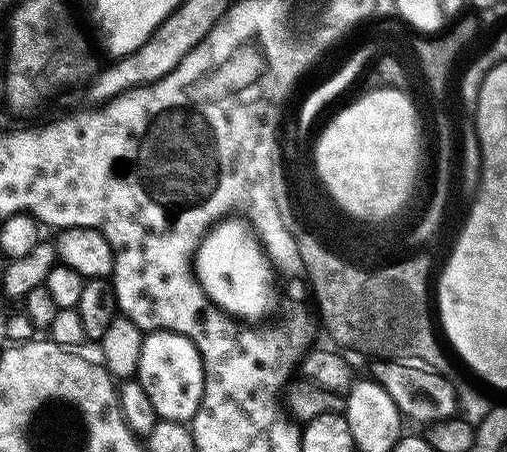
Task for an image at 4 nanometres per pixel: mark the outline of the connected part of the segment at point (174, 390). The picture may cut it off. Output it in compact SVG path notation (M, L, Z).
M167 330L147 333L142 339L140 364L136 381L148 392L152 408L156 408L159 419L168 422L189 423L196 416L204 392L202 358L188 338Z

